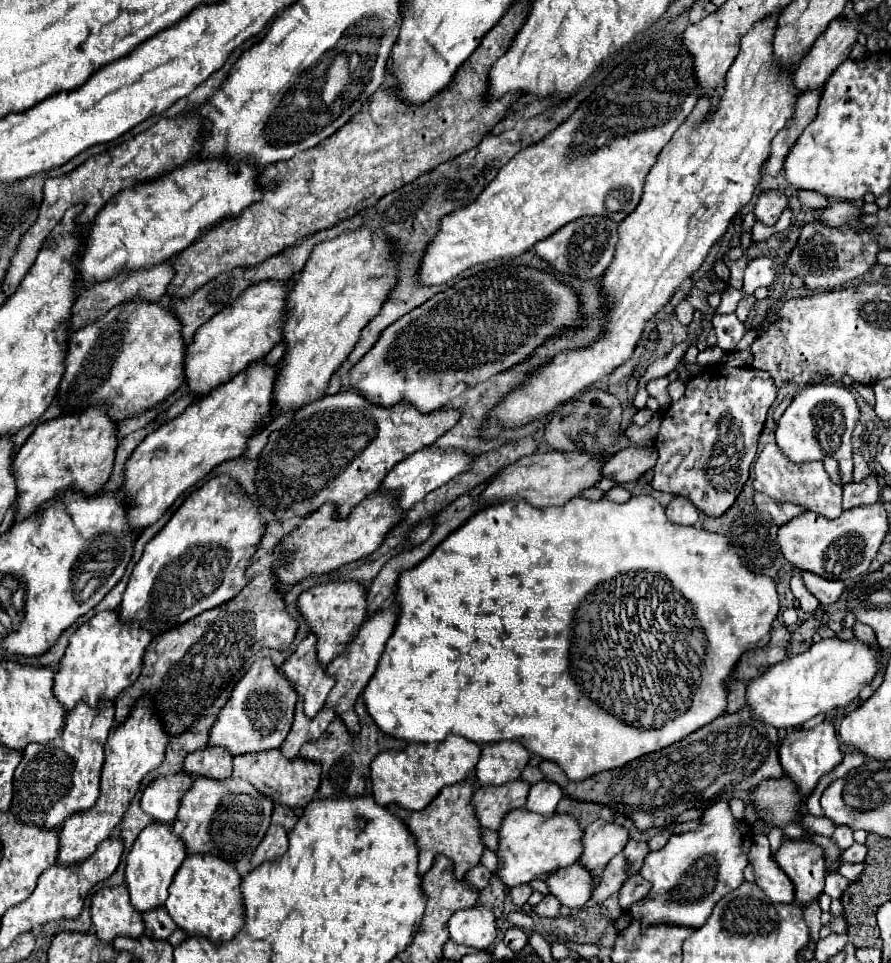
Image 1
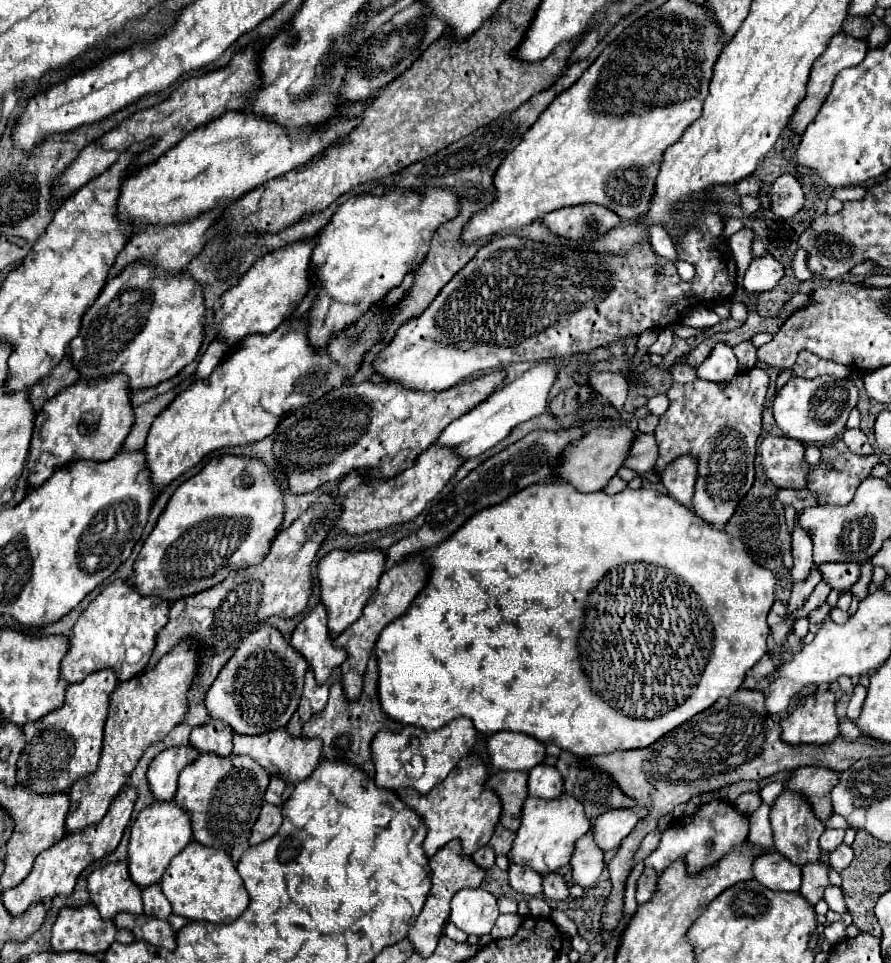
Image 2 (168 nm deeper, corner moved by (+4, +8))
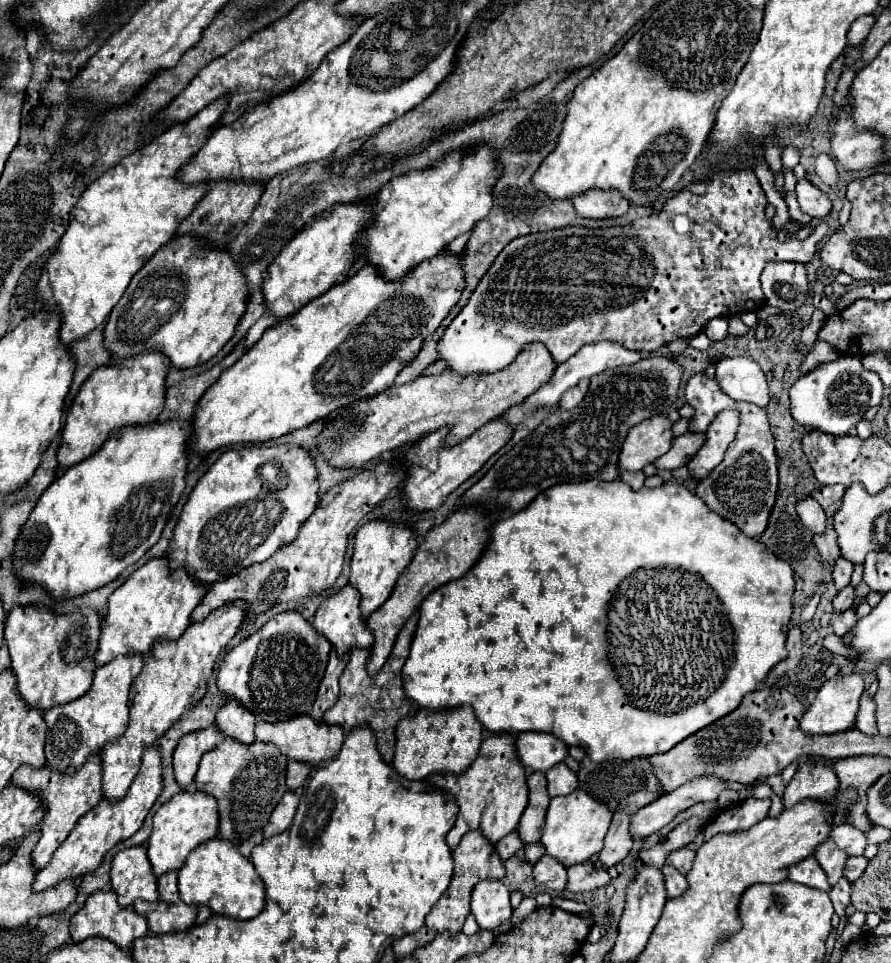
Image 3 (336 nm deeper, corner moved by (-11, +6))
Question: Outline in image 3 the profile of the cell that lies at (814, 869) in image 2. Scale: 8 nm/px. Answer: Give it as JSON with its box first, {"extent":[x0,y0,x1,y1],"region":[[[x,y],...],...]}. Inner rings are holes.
{"extent":[813,840,847,886],"region":[[[829,840],[821,846],[817,846],[815,854],[813,854],[819,862],[819,866],[827,872],[827,878],[829,878],[829,884],[835,886],[837,880],[843,876],[843,868],[845,868],[845,862],[847,862],[847,854],[841,852],[835,844],[831,844]]]}

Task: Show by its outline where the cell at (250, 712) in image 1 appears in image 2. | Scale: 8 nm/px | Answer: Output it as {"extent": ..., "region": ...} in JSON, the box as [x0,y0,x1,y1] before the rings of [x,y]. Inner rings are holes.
{"extent":[204,624,308,734],"region":[[[262,624],[238,644],[232,660],[224,664],[224,670],[208,688],[204,704],[212,718],[228,722],[236,734],[264,734],[284,728],[298,708],[306,670],[308,662],[292,650],[282,632]]]}

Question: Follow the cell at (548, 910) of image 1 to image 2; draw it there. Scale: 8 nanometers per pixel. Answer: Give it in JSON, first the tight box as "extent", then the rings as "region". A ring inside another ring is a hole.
{"extent":[544,872,570,900],"region":[[[558,872],[544,874],[544,894],[552,900],[566,900],[570,896],[570,890],[564,882],[564,876]]]}

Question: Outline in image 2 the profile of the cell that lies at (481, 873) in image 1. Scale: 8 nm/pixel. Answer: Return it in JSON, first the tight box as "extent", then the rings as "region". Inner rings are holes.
{"extent":[472,846,496,870],"region":[[[482,846],[476,854],[472,854],[472,860],[480,866],[480,868],[484,868],[484,870],[488,870],[490,866],[494,866],[494,858],[496,858],[496,854],[494,854],[494,850],[492,850],[492,846]]]}

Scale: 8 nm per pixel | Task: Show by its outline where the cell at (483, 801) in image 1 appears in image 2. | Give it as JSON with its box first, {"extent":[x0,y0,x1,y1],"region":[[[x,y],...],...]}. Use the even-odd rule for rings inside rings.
{"extent":[486,772,528,832],"region":[[[494,772],[486,786],[496,790],[502,800],[500,824],[516,832],[516,828],[520,826],[522,804],[528,798],[528,772]]]}

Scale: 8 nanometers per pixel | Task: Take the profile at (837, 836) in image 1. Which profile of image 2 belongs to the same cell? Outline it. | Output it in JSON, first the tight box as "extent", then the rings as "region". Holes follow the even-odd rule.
{"extent":[820,828,844,852],"region":[[[826,828],[820,836],[820,848],[826,852],[836,850],[844,840],[844,830],[834,830],[834,828]]]}

